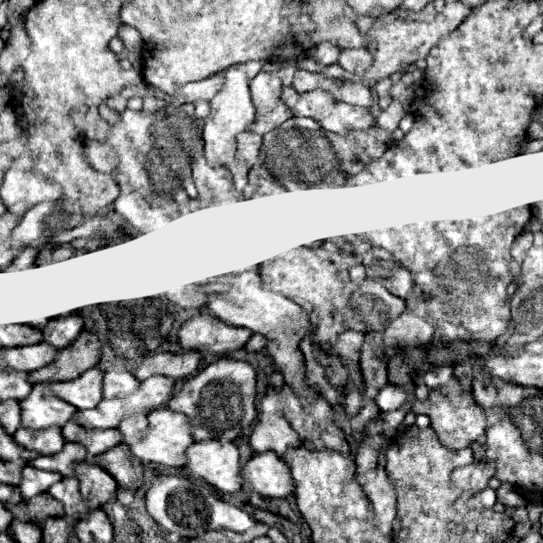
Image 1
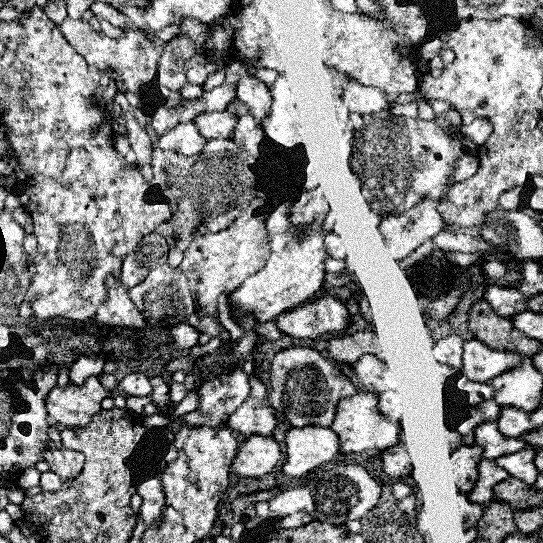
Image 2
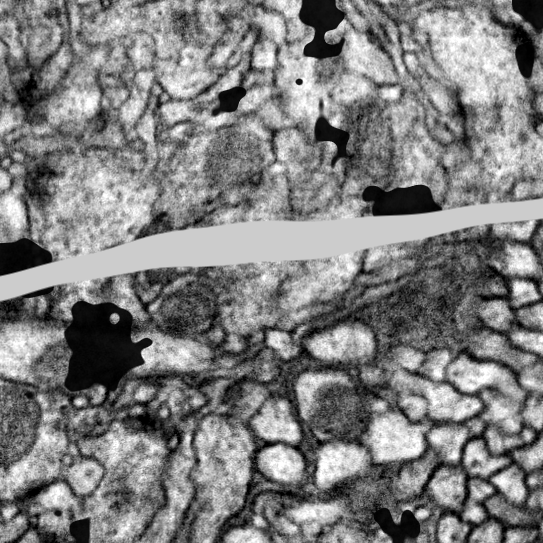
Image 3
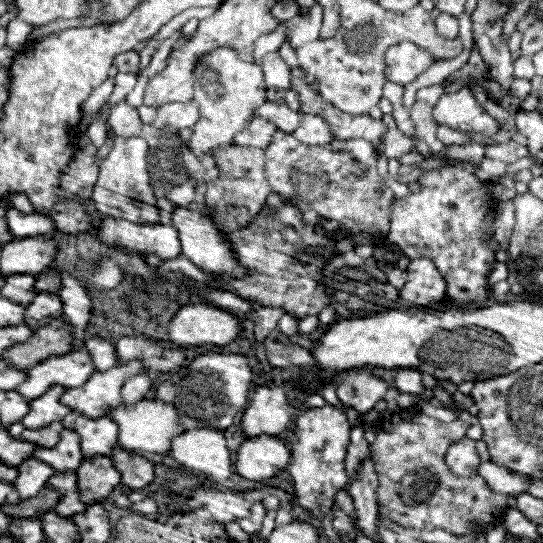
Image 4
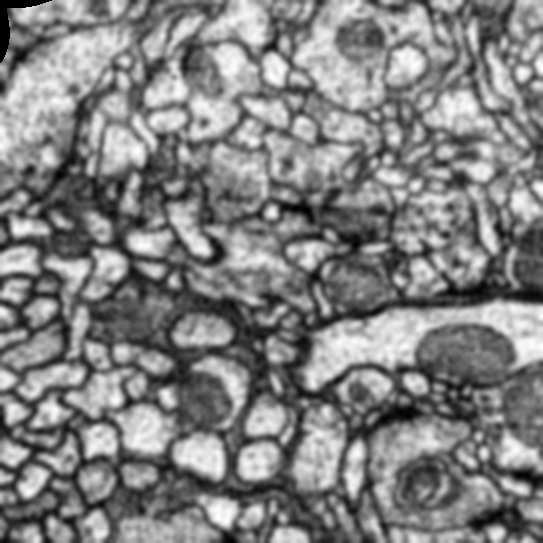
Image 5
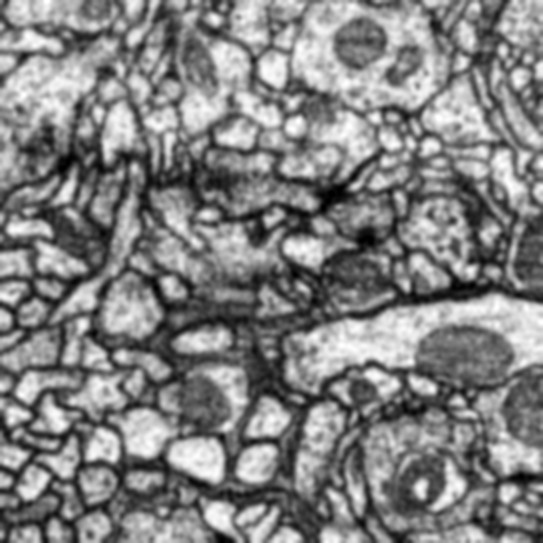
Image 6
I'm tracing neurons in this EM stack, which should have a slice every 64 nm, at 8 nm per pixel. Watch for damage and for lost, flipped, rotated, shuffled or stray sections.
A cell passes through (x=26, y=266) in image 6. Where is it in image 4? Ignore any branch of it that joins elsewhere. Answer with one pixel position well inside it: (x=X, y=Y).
(x=32, y=255)

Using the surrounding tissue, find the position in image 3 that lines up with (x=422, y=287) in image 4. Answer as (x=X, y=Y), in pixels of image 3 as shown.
(x=122, y=301)

